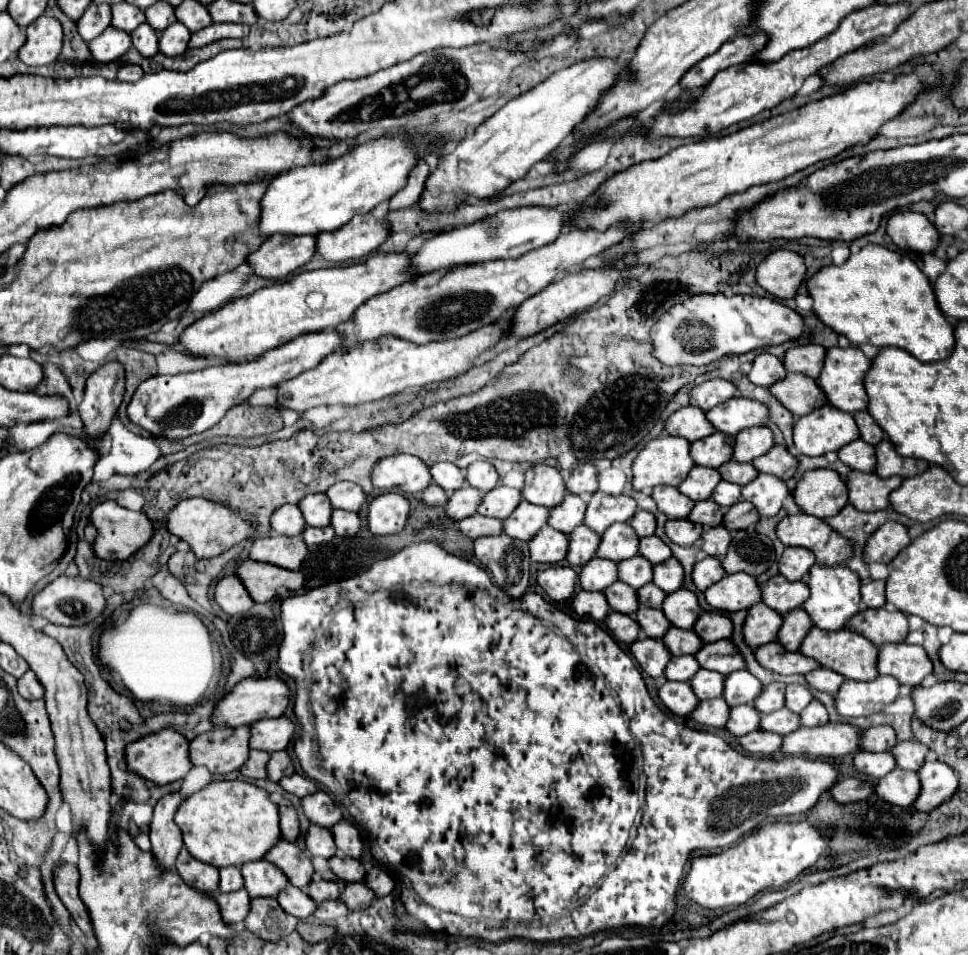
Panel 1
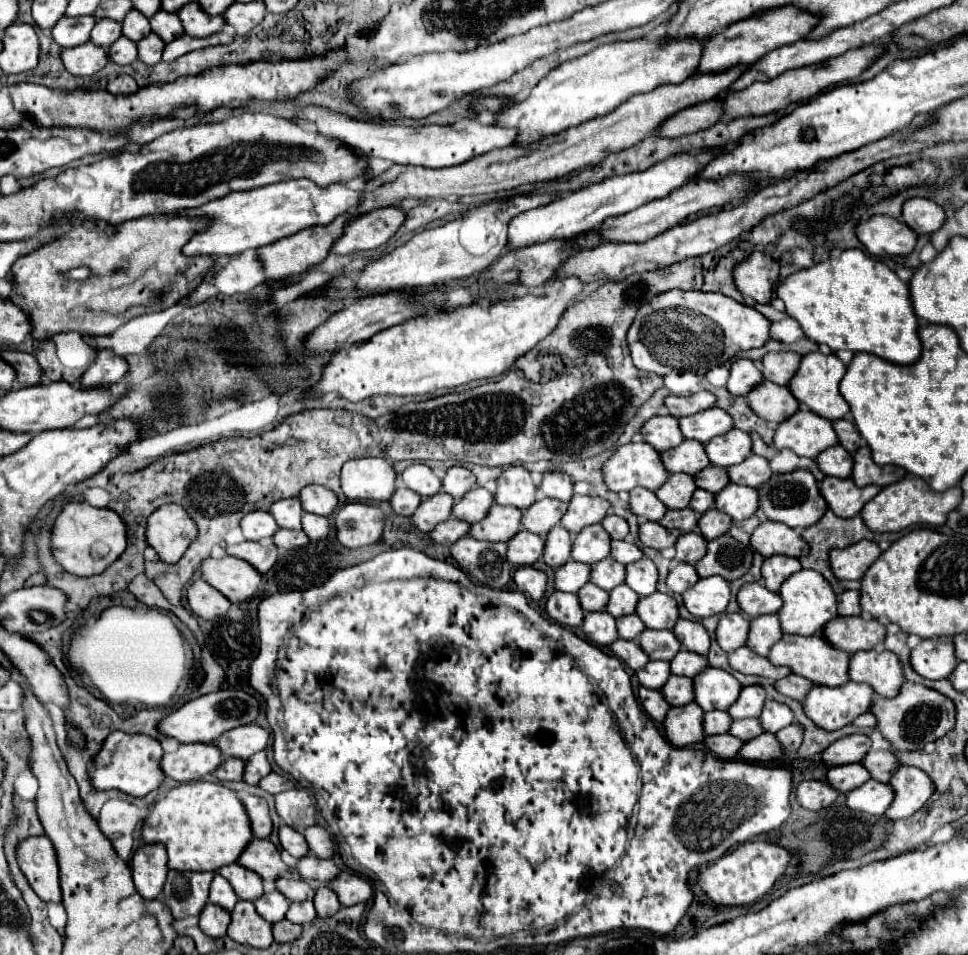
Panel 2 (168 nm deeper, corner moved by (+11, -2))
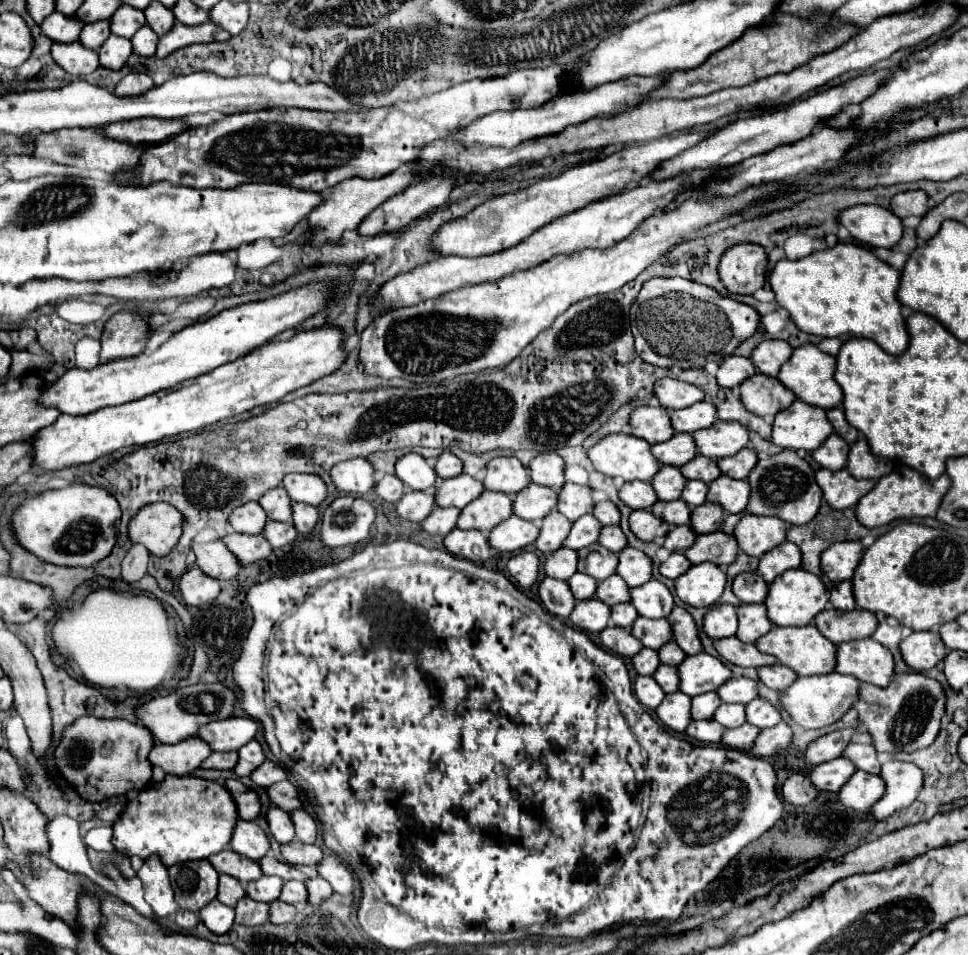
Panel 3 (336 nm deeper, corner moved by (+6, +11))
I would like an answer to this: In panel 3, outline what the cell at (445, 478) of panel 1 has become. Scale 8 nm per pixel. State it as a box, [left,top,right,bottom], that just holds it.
[395,454,435,490]

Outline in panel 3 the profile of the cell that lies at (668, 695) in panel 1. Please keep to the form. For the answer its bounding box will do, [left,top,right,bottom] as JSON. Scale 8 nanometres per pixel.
[633,676,665,710]

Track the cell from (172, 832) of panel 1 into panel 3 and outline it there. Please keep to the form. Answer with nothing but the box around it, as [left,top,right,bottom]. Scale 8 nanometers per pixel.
[137,856,179,918]

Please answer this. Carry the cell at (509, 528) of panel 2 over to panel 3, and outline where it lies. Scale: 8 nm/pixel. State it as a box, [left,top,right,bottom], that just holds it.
[457,490,513,532]

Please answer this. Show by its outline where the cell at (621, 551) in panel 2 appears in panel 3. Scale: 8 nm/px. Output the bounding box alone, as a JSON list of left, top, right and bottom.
[599,526,627,554]

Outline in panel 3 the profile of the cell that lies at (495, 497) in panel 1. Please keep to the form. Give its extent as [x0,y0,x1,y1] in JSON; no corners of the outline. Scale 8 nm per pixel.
[435,474,485,510]

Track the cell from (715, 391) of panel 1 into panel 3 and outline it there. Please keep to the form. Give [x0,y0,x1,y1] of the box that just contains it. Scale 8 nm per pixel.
[653,378,705,410]

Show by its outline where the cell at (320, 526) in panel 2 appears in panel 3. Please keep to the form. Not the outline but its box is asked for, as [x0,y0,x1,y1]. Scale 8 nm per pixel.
[291,502,319,534]

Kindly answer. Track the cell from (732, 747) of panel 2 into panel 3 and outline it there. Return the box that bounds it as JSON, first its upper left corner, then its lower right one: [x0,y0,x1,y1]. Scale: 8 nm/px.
[685,720,723,744]

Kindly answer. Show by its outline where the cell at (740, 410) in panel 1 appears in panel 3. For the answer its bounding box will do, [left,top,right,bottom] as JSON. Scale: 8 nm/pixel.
[671,400,715,432]

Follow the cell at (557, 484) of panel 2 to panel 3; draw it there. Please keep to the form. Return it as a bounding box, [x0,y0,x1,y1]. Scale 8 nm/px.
[527,452,565,490]

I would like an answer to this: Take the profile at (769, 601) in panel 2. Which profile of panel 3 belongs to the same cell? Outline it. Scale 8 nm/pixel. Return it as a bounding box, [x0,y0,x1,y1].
[733,572,769,602]

